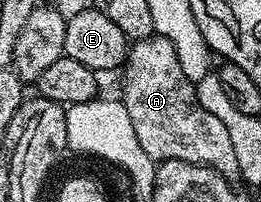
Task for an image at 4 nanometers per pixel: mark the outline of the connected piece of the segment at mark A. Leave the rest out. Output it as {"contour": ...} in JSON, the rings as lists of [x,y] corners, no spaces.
{"contour":[[[152,35],[132,42],[125,58],[124,73],[123,102],[131,115],[136,138],[153,162],[179,159],[206,165],[230,179],[240,174],[231,134],[223,127],[223,122],[199,103],[196,84],[183,75],[183,67],[179,67],[179,58],[175,56],[175,47],[171,47],[170,40]]]}

